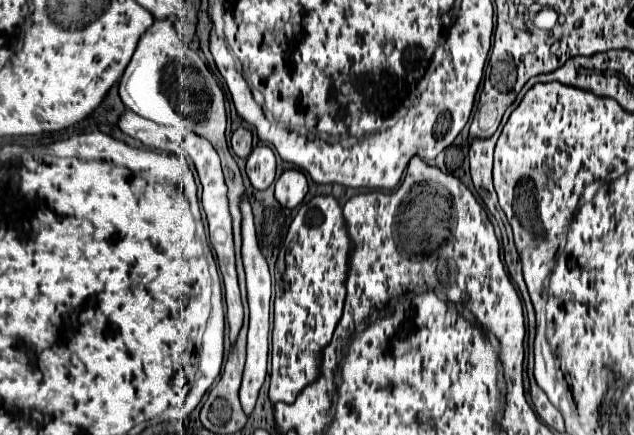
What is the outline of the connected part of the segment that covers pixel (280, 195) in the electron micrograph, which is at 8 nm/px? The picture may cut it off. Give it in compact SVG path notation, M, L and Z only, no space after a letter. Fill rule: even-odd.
M285 170L275 182L275 198L285 208L295 208L307 194L307 178L301 170Z

